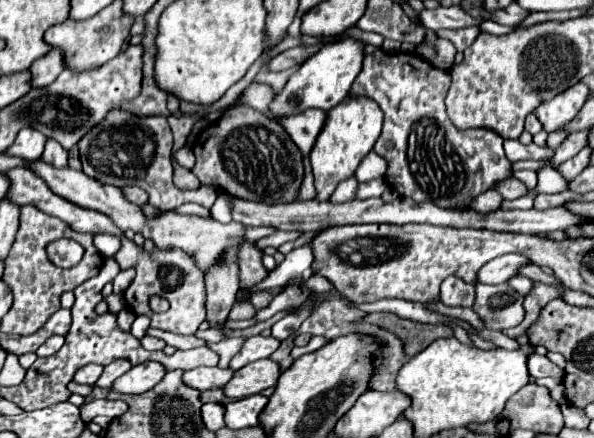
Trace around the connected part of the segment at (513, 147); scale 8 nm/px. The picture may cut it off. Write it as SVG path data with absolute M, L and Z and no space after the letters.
M504 140L504 150L506 150L506 158L508 158L510 162L530 160L530 158L550 162L552 156L554 156L554 150L552 150L552 148L546 148L546 146L540 148L540 146L536 146L534 142L528 144L528 146L524 146L524 144L520 144L518 140Z

